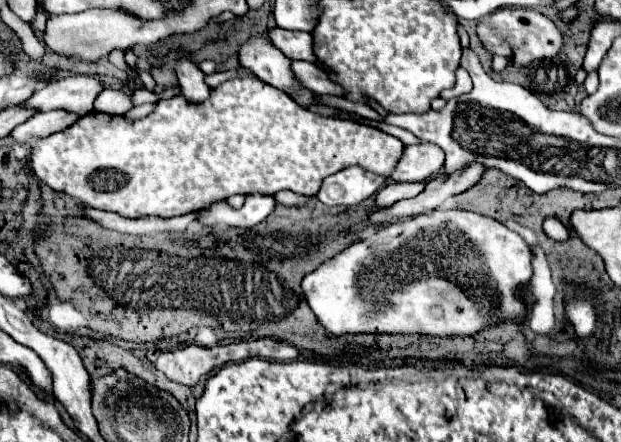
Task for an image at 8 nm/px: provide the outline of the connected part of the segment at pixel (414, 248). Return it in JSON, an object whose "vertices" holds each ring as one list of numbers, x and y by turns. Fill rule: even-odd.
{"vertices":[[436,208,436,210,426,212,426,214,418,214,418,216,402,218,394,224,386,224,380,230,376,230,374,234,370,234,368,238,352,242,346,250,342,250,334,258,320,264,314,272,304,276,302,292,304,292,308,306,316,314,318,322,334,336,344,336,344,334,424,334,424,336,438,336,438,338,474,336,474,334,486,330,488,326,494,326,500,322,516,322,516,324,526,322,528,304,524,298,518,296,518,290,526,288,530,284,530,278,534,274,532,272,532,258,534,258,532,246,518,232,506,228,498,220,470,212,470,210,460,210,460,208,456,208,456,210]]}

